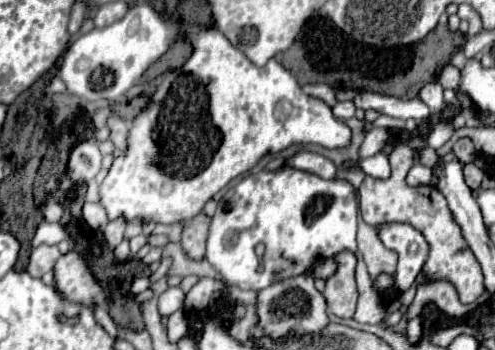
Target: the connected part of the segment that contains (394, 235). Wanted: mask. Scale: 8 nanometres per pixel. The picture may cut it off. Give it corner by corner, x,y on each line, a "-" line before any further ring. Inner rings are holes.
407,223
377,225
377,235
387,249
393,249
399,255
395,289
405,293
423,269
423,261
427,261
427,239

